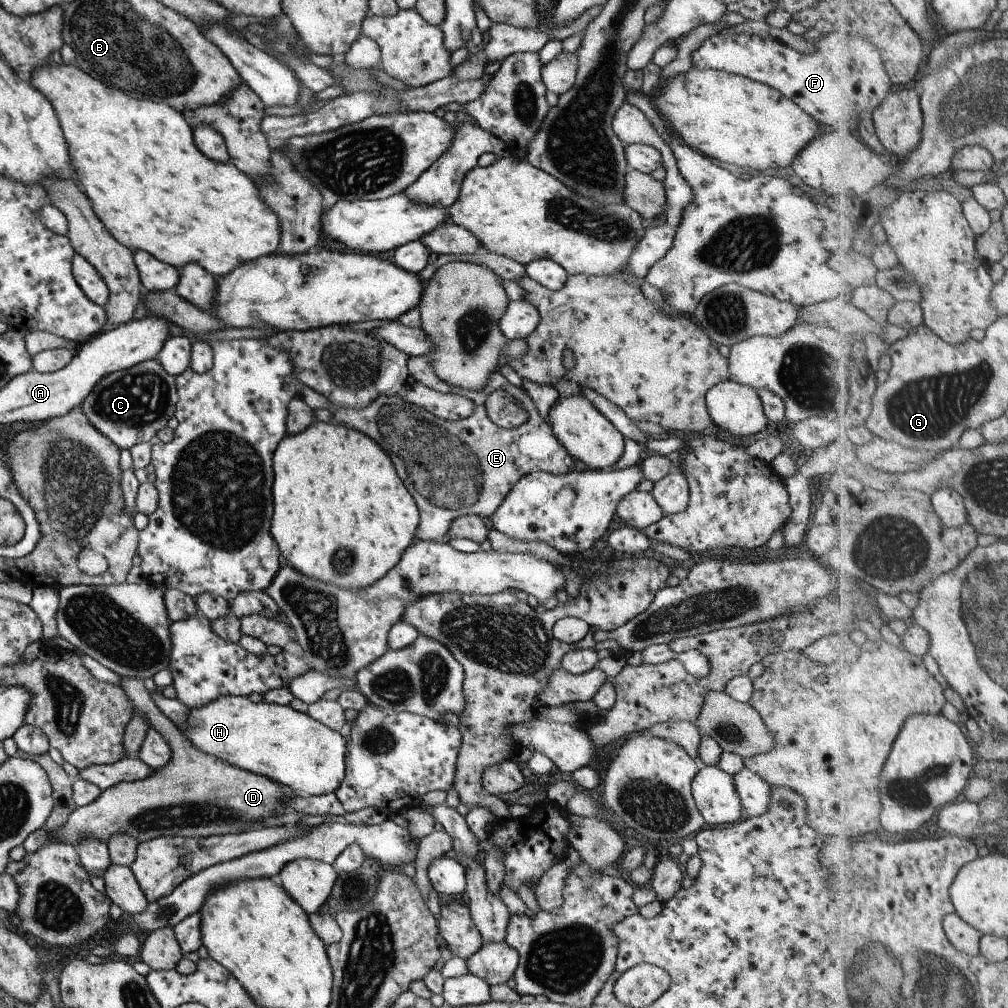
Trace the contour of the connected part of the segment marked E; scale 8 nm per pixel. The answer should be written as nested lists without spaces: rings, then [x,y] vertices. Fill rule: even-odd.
[[[429,355],[409,357],[406,367],[410,370],[410,381],[421,383],[423,386],[438,393],[454,393],[465,395],[474,402],[474,411],[464,419],[444,421],[425,409],[411,405],[397,395],[379,395],[367,406],[360,409],[339,408],[331,419],[332,422],[341,423],[349,428],[360,430],[367,437],[372,438],[381,450],[388,454],[393,463],[397,476],[403,486],[410,492],[415,501],[419,522],[414,534],[414,540],[439,541],[446,539],[446,532],[450,522],[461,515],[471,515],[481,518],[490,517],[495,509],[503,502],[512,486],[521,477],[536,471],[543,471],[550,475],[566,475],[573,471],[573,457],[565,447],[555,438],[551,427],[545,419],[540,417],[536,406],[524,389],[517,388],[509,383],[498,370],[491,371],[486,383],[477,390],[459,388],[441,380],[432,369],[433,359]],[[494,390],[506,390],[525,409],[528,419],[517,428],[504,429],[493,424],[486,415],[484,400],[486,395]]]

